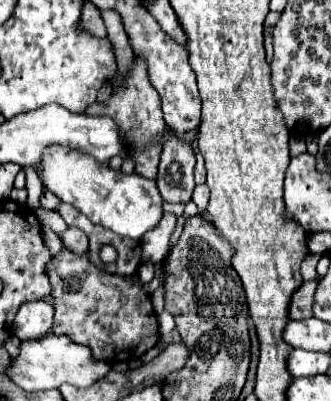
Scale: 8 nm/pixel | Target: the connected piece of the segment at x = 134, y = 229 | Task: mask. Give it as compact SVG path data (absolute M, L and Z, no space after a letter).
M61 144L47 146L39 164L35 164L35 170L43 186L61 202L75 206L93 224L113 230L119 236L135 240L143 238L143 234L153 230L163 216L163 198L153 180L137 174L127 176L119 170L111 170L107 164L97 162L91 154L83 154Z

